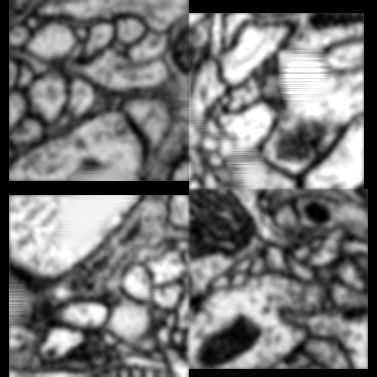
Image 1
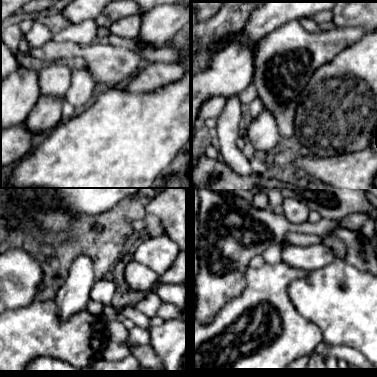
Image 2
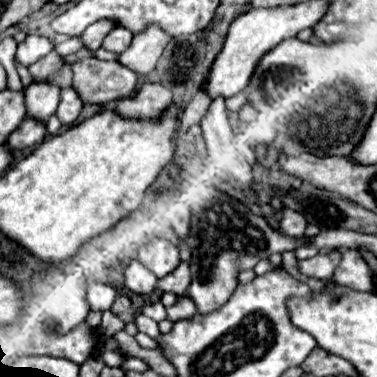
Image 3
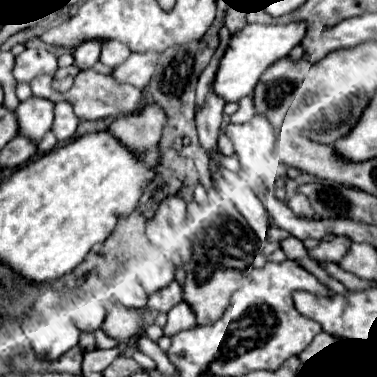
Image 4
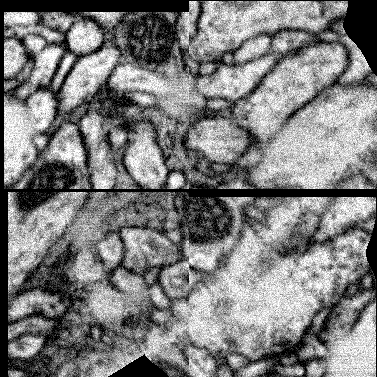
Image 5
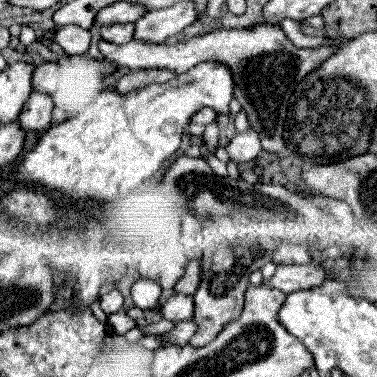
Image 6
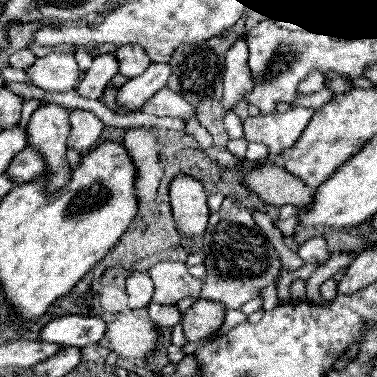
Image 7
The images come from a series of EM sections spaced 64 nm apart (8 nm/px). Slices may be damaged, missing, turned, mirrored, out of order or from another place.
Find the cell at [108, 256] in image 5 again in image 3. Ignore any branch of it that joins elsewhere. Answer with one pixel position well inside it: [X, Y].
[139, 280]

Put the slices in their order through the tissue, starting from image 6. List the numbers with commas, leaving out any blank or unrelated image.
6, 2, 3, 4, 1, 7, 5

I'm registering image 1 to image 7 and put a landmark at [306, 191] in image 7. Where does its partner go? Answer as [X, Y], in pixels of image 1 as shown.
[280, 179]

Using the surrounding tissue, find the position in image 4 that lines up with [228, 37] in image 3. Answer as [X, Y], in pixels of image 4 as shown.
[225, 49]

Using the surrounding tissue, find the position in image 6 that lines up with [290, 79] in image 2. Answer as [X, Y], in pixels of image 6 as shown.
[276, 85]

